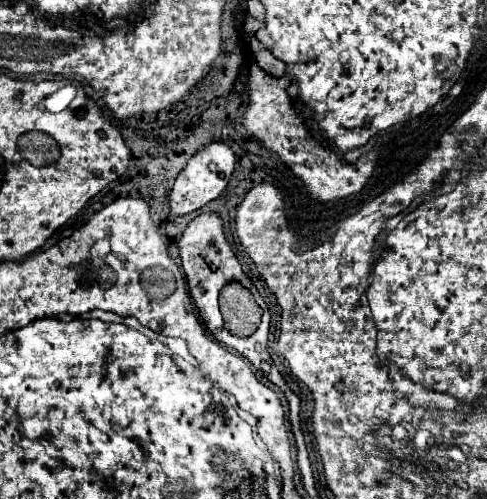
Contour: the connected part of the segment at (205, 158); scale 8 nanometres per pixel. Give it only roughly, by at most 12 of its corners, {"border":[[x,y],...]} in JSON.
{"border":[[223,141],[199,149],[177,175],[171,213],[217,199],[235,153]]}

